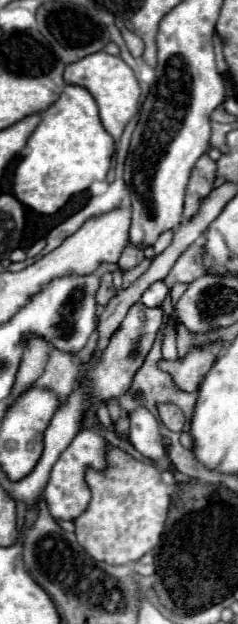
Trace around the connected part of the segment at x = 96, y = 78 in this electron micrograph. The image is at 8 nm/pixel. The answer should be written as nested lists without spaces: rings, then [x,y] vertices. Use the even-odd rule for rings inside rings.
[[[98,51],[94,55],[88,55],[86,59],[80,59],[78,63],[66,65],[64,83],[66,85],[80,85],[80,87],[88,89],[100,109],[100,121],[102,121],[104,129],[114,139],[120,139],[126,123],[136,115],[138,103],[140,103],[140,85],[134,77],[134,71],[120,57]]]

